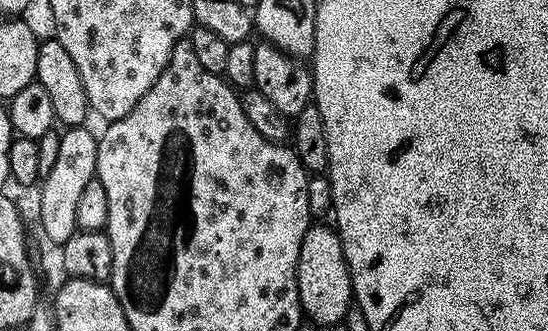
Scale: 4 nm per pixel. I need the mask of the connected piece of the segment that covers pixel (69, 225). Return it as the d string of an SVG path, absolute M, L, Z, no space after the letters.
M87 125L69 127L60 134L57 145L57 161L53 161L53 169L49 169L49 173L42 176L40 226L43 227L46 242L65 245L77 233L77 201L81 198L81 192L85 189L85 185L89 185L89 181L96 178L99 140L96 132L91 132L89 128L90 126Z

